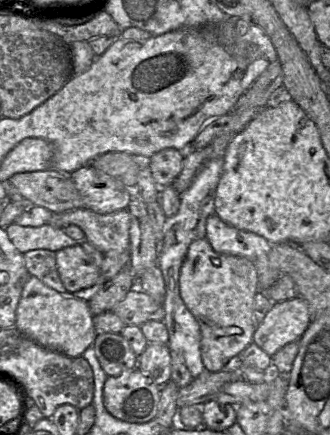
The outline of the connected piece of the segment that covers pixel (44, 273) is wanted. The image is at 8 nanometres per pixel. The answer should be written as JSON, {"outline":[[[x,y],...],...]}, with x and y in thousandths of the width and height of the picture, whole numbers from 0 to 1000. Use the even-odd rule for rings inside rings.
{"outline":[[[97,575],[73,584],[76,611],[91,630],[179,676],[209,674],[173,621],[170,582],[145,575]]]}

